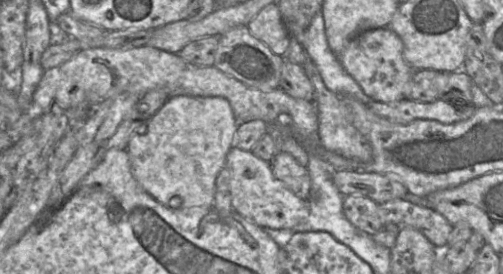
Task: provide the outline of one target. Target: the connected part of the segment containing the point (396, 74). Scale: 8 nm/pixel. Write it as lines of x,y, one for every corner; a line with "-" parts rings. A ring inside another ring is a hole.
388,26
361,32
349,41
338,59
363,92
373,101
382,103
404,99
405,86
415,71
404,58
402,40

